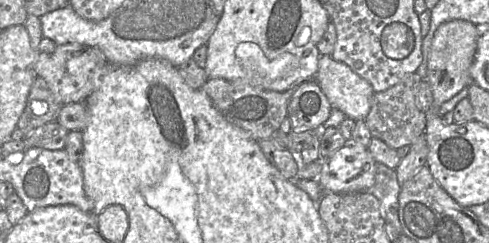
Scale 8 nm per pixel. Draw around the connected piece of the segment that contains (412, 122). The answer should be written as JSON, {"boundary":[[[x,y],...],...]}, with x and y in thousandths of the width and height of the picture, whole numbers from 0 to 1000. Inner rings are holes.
{"boundary":[[[849,296],[830,309],[810,350],[777,379],[767,379],[759,444],[746,486],[748,514],[761,564],[787,584],[796,605],[816,613],[828,597],[840,601],[869,543],[871,465],[851,424],[863,321]]]}

